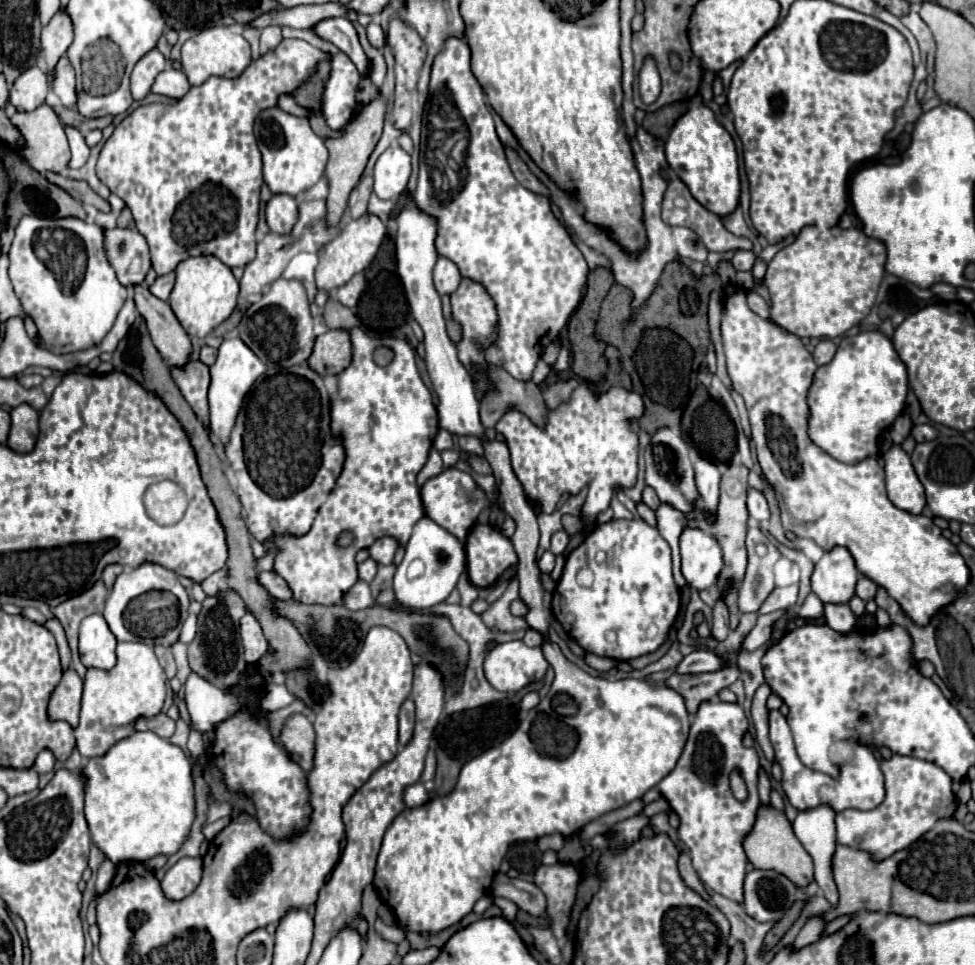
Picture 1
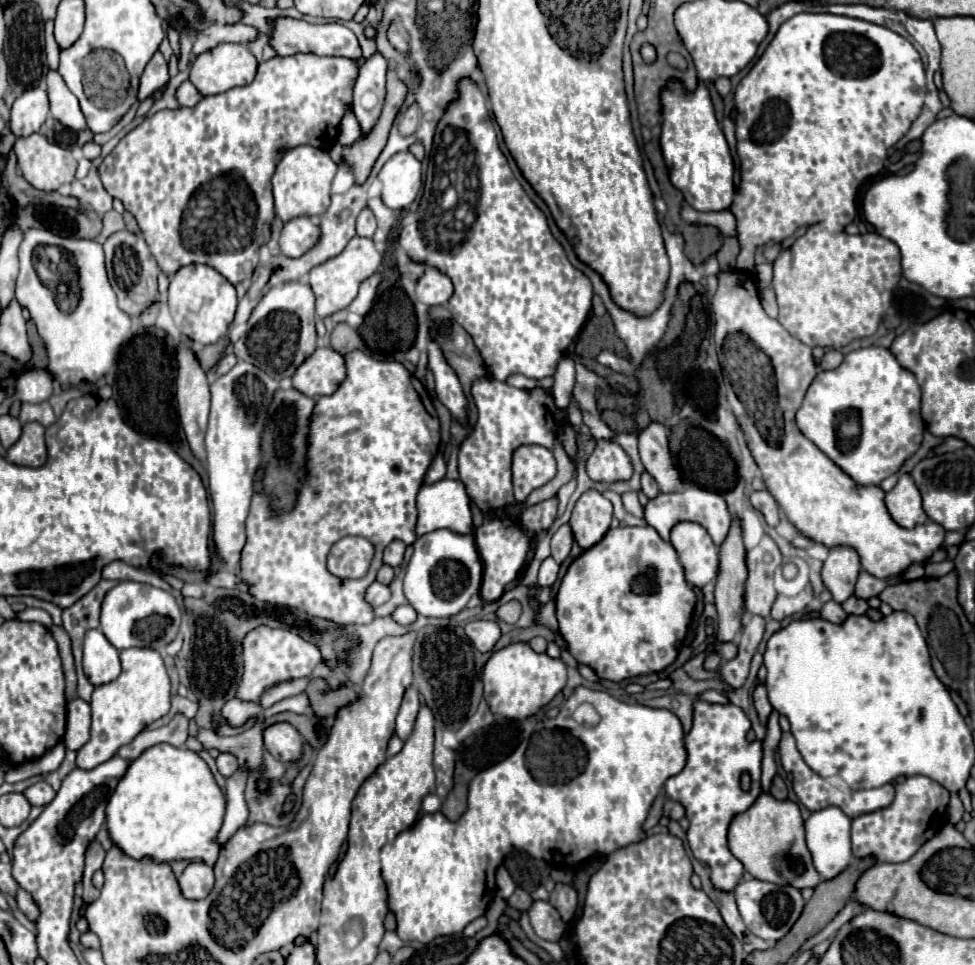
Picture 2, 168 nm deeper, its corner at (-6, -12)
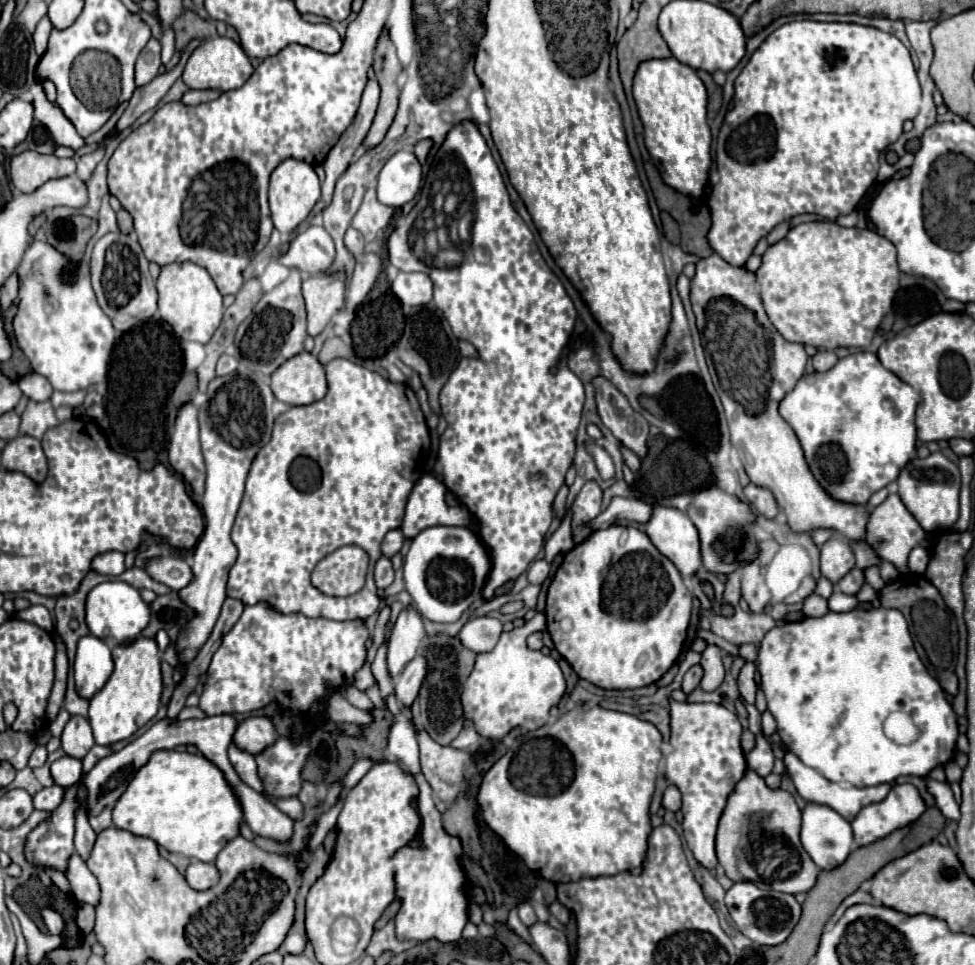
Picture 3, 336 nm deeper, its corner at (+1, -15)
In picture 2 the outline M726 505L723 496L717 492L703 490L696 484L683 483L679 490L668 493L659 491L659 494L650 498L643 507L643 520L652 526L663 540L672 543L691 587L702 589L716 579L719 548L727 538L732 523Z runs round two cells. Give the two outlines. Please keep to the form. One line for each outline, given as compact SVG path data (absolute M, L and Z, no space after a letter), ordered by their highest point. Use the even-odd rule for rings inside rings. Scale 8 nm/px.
M683 483L683 487L680 487L679 490L668 493L659 491L656 497L650 498L643 507L643 520L647 525L652 526L660 534L660 537L666 541L669 541L670 531L677 522L696 522L696 524L700 524L707 530L713 540L713 544L719 549L724 539L727 538L732 523L732 518L726 505L727 503L723 496L718 495L717 492L703 490L696 484Z
M680 521L670 531L669 541L678 553L685 578L691 587L712 584L718 573L719 549L700 524Z

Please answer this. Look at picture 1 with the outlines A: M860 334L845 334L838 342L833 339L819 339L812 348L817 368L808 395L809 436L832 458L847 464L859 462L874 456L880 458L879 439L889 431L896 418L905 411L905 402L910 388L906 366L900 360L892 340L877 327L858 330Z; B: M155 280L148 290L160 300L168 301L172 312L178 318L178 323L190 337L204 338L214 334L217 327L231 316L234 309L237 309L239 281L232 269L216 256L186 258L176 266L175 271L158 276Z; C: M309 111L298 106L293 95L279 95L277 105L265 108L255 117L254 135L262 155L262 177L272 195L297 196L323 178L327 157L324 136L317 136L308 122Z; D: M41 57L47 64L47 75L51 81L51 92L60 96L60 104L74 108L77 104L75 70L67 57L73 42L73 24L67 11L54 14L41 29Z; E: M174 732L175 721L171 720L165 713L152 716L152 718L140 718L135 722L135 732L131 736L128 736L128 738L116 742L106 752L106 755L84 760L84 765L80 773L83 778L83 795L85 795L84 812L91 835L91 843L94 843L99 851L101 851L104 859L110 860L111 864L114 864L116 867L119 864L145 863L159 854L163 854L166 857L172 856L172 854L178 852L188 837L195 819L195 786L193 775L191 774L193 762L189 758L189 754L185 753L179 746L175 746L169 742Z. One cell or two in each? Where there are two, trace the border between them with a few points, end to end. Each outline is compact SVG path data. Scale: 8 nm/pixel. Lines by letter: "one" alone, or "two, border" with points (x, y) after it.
A: two, border (838, 342), (832, 359), (819, 367)
B: two, border (175, 270), (175, 281), (167, 300)
C: two, border (276, 105), (294, 115), (306, 117)
D: two, border (66, 55), (57, 62), (52, 80)
E: two, border (135, 731), (149, 730), (168, 739)

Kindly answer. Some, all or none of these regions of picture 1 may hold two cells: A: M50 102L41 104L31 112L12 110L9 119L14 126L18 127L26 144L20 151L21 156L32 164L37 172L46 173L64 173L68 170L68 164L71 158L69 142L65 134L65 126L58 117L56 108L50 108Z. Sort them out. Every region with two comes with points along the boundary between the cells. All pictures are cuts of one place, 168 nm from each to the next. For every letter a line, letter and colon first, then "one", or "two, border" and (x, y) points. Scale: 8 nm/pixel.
A: one

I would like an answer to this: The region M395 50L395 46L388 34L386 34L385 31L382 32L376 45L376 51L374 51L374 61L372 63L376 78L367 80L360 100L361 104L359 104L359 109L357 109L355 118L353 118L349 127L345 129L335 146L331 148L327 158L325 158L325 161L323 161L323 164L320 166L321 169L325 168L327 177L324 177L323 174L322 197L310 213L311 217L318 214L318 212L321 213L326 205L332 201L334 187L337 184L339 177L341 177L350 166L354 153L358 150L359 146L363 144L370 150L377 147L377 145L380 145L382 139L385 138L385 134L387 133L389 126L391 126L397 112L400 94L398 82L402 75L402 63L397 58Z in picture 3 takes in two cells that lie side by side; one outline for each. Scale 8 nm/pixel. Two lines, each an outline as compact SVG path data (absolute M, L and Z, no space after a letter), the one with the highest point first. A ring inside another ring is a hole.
M385 31L382 32L372 63L380 86L380 102L373 124L363 140L363 145L369 150L381 144L398 109L400 94L398 82L402 75L402 63L397 58L395 50L388 34Z
M376 78L367 80L360 102L361 104L359 104L359 109L357 109L352 123L345 129L320 166L321 169L325 168L327 177L324 177L323 174L322 197L310 213L311 217L318 214L318 212L321 213L326 205L332 201L334 187L339 177L350 166L354 153L363 144L363 140L373 124L380 102L380 86Z

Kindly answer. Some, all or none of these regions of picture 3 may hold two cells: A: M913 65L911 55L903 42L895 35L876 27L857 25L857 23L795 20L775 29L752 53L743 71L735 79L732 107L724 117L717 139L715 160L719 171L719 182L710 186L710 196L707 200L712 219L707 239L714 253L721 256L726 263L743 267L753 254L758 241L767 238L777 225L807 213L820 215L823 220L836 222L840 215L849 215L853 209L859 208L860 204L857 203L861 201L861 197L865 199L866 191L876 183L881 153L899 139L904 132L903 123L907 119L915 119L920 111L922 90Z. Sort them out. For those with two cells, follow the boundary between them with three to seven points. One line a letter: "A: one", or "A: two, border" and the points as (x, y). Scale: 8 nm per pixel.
A: one

